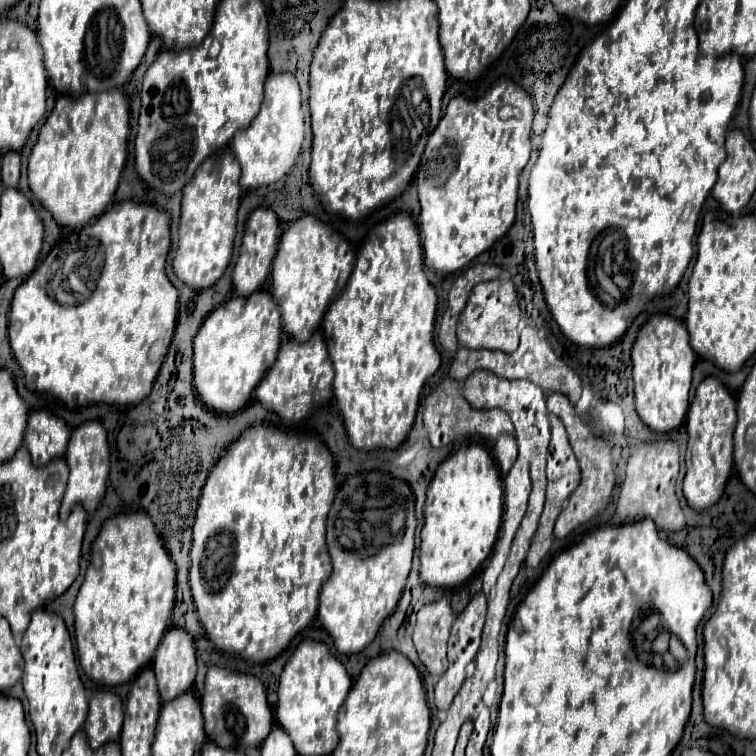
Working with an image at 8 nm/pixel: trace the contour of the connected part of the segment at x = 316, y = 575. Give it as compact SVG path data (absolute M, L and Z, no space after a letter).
M260 423L248 427L226 449L202 489L190 551L194 605L208 639L218 649L252 663L264 663L284 651L292 637L314 621L320 589L332 573L324 535L334 497L334 457L316 436Z

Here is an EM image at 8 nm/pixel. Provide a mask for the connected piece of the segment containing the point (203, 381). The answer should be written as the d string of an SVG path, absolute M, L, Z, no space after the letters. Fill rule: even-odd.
M270 291L232 297L204 319L194 337L194 387L208 409L234 413L254 397L258 381L276 361L280 335L280 311Z

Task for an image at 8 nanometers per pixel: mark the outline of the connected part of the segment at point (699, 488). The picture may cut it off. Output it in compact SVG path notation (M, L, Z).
M706 377L690 403L686 415L688 429L688 449L686 449L686 477L684 477L684 495L694 509L706 509L714 505L724 493L732 469L732 437L736 429L736 399L730 391L716 379Z

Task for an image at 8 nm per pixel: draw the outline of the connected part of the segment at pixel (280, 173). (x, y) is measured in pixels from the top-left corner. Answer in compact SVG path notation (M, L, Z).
M270 73L264 83L264 101L262 101L260 113L254 117L254 121L246 129L240 129L230 141L230 147L242 167L242 179L240 179L242 187L252 189L252 187L272 185L280 181L284 175L292 171L296 157L302 149L302 143L304 143L304 115L300 109L300 85L292 73Z

